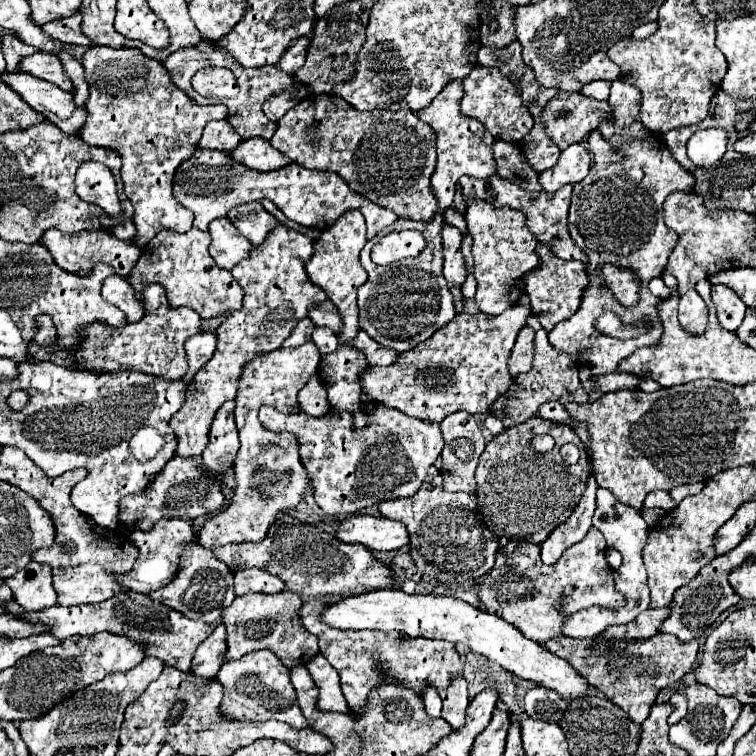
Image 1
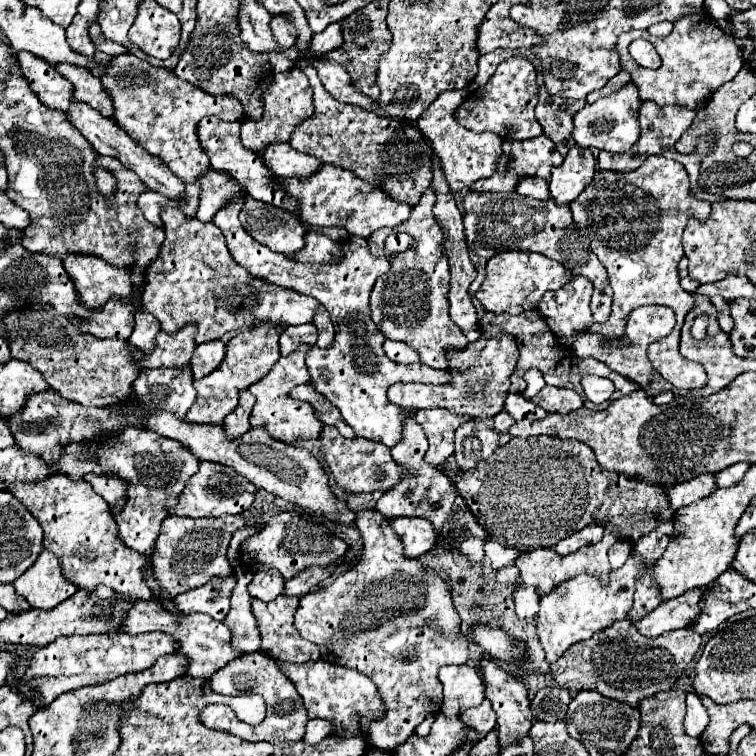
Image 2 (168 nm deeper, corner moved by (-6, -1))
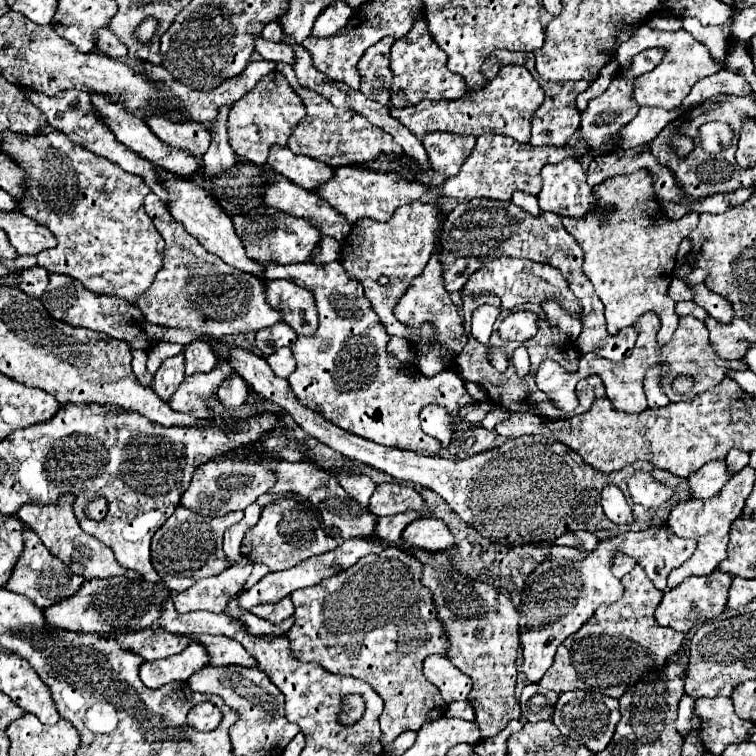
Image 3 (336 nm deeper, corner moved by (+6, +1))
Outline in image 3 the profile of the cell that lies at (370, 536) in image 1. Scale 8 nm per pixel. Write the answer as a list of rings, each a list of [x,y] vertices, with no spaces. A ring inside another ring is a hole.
[[[424,517],[412,521],[402,531],[400,541],[410,545],[410,547],[414,547],[414,549],[424,549],[428,553],[450,549],[454,545],[454,537],[450,535],[450,531],[448,531],[444,521],[424,519]]]

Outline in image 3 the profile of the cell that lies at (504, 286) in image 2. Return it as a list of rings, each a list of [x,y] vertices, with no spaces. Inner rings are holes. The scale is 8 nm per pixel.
[[[516,257],[492,259],[490,263],[482,265],[476,273],[472,273],[468,277],[462,293],[474,295],[474,297],[496,295],[496,297],[500,297],[504,309],[514,309],[516,305],[524,305],[524,303],[542,303],[548,297],[558,297],[570,313],[582,317],[582,307],[576,301],[576,297],[572,295],[572,291],[568,289],[568,281],[564,281],[562,273],[558,273],[552,265],[536,263],[530,259],[516,259]]]

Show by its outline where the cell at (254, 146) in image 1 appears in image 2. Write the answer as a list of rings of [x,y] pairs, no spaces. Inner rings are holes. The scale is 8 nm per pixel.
[[[272,143],[266,147],[262,159],[278,177],[308,177],[316,167],[322,167],[320,159],[294,151],[288,143]]]

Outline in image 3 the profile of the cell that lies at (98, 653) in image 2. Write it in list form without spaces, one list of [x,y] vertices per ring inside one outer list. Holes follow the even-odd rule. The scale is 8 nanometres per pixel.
[[[148,627],[148,629],[140,629],[140,631],[130,631],[124,635],[116,635],[114,639],[122,649],[130,649],[138,657],[142,657],[144,661],[156,661],[156,659],[176,655],[190,645],[190,641],[186,637],[172,635],[172,633],[164,631],[162,627]]]

